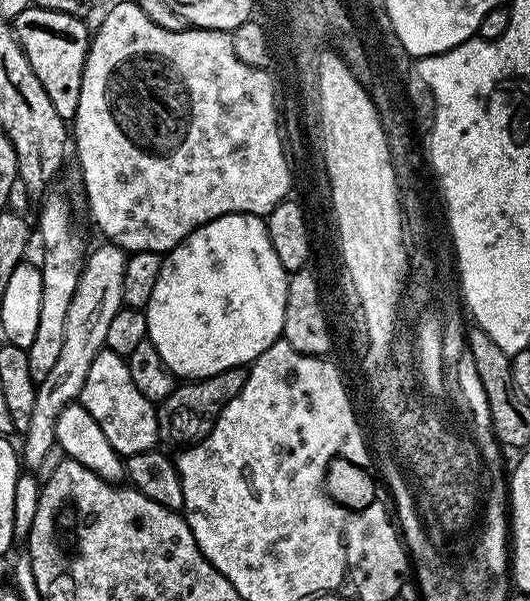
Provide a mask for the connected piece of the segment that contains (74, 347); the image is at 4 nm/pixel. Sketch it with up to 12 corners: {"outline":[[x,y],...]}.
{"outline":[[109,241],[82,266],[56,366],[21,436],[47,466],[56,421],[88,381],[124,306],[127,252]]}

